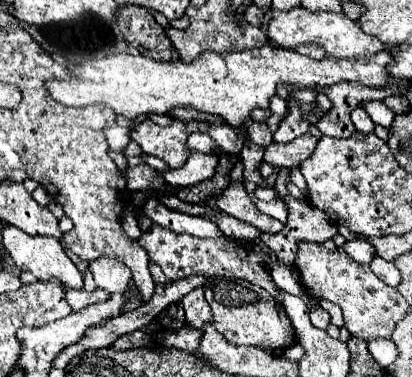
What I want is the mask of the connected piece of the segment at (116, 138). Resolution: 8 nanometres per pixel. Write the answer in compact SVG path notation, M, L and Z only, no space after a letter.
M108 126L104 128L104 134L106 134L106 140L110 144L110 150L114 152L124 152L124 148L128 146L130 142L130 128L122 128L122 126Z

